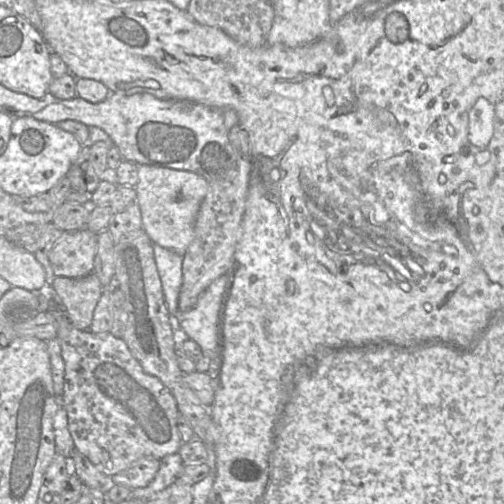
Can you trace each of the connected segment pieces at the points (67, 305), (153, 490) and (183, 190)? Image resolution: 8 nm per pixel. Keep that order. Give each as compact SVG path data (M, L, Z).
M96 274L81 278L55 277L48 286L59 297L71 323L80 330L90 330L94 309L104 290Z
M178 452L161 458L159 470L153 480L145 487L132 489L130 498L148 500L162 492L176 480L183 465L184 463Z
M138 165L136 201L141 210L142 229L153 244L184 255L195 234L195 222L208 190L208 182L185 170L153 165Z

